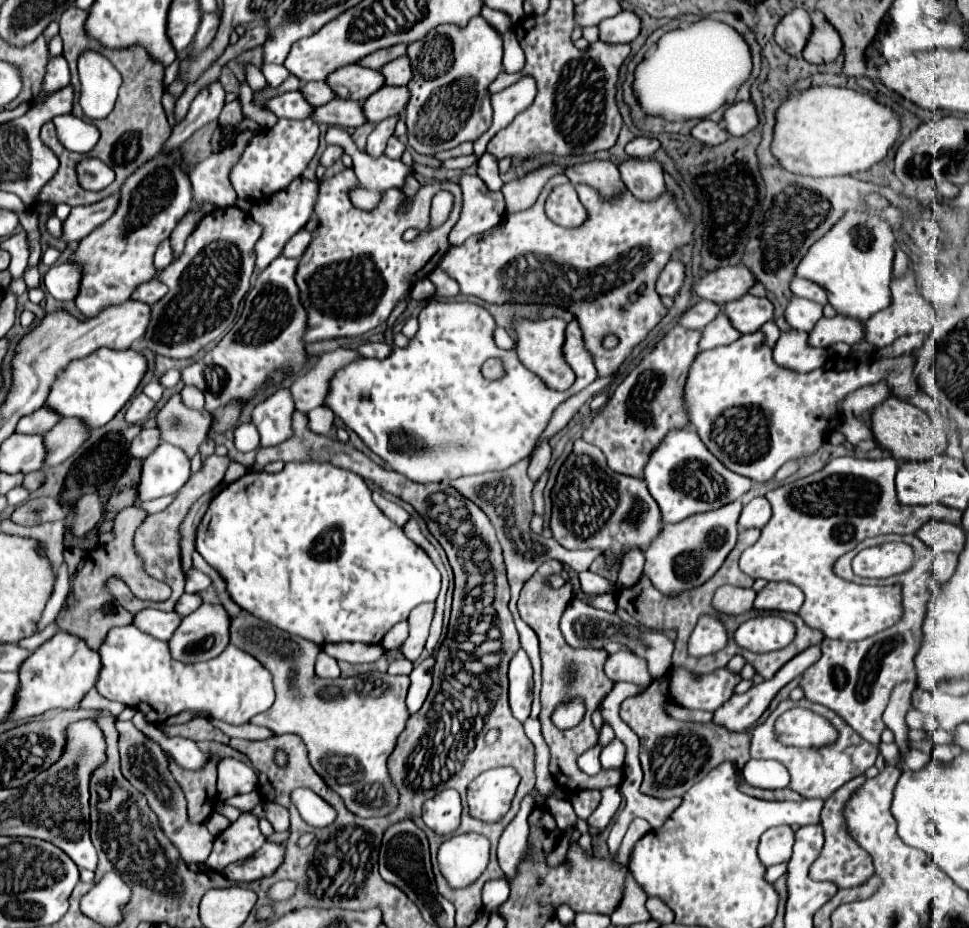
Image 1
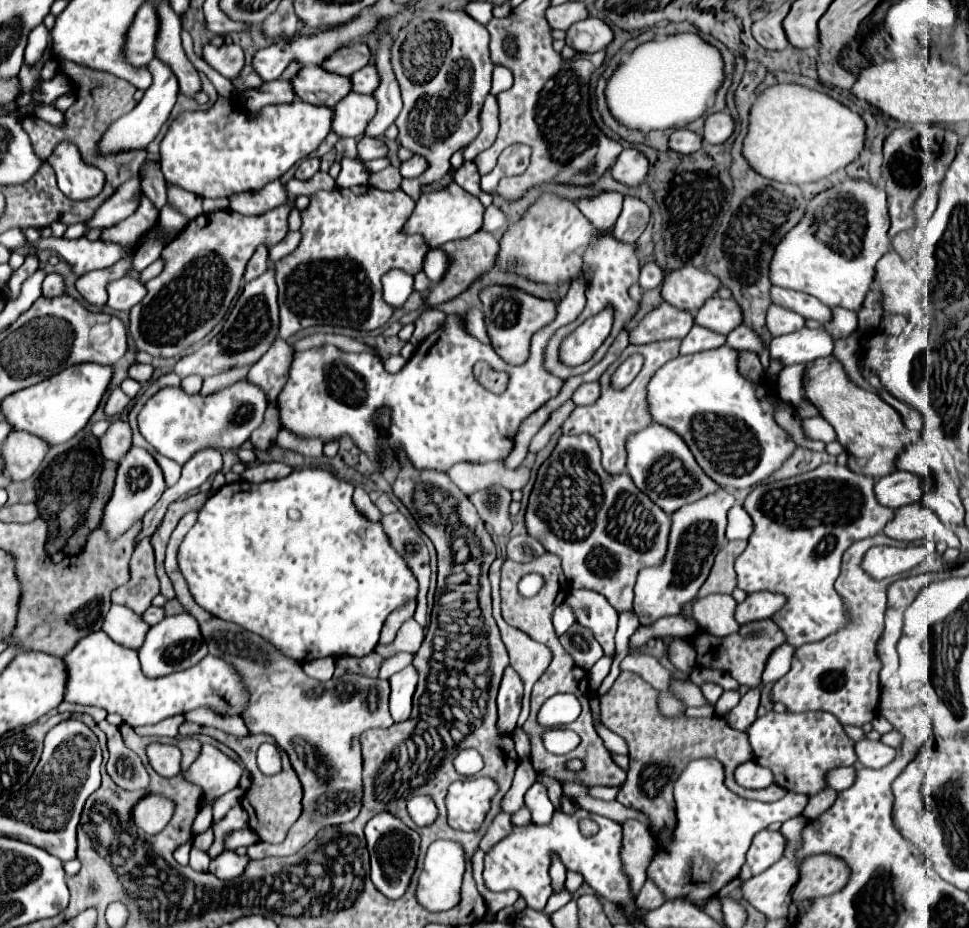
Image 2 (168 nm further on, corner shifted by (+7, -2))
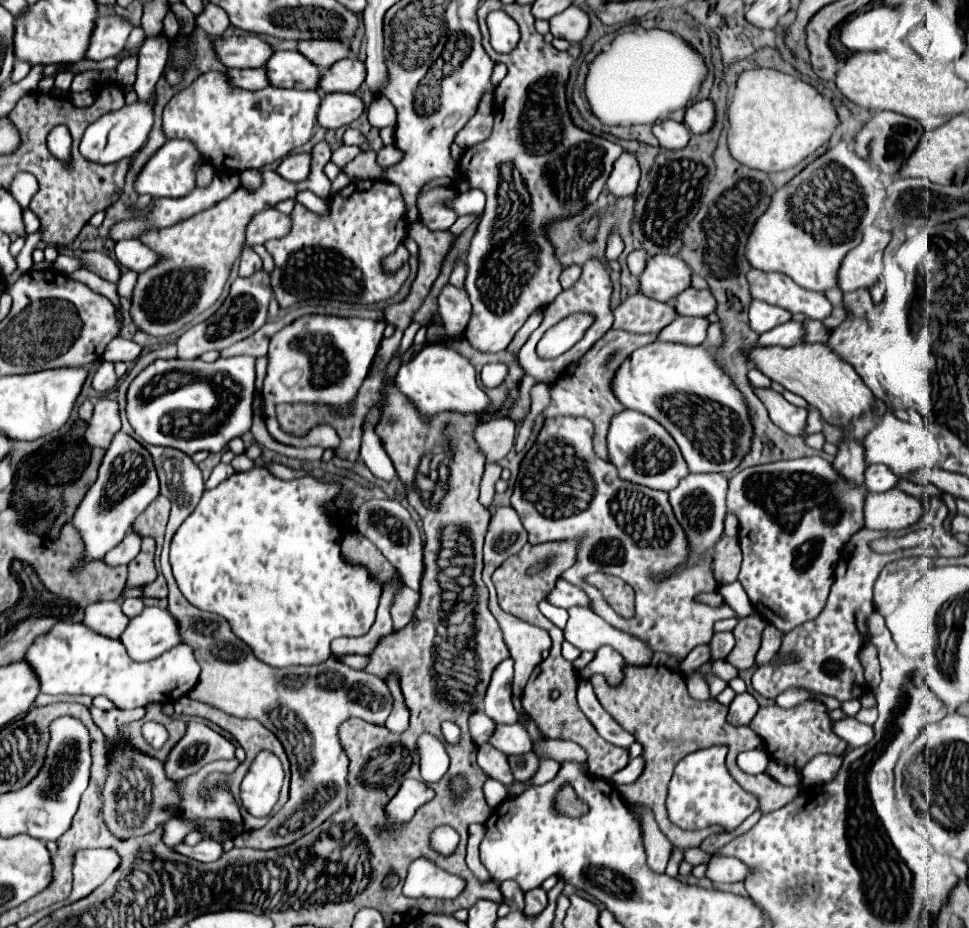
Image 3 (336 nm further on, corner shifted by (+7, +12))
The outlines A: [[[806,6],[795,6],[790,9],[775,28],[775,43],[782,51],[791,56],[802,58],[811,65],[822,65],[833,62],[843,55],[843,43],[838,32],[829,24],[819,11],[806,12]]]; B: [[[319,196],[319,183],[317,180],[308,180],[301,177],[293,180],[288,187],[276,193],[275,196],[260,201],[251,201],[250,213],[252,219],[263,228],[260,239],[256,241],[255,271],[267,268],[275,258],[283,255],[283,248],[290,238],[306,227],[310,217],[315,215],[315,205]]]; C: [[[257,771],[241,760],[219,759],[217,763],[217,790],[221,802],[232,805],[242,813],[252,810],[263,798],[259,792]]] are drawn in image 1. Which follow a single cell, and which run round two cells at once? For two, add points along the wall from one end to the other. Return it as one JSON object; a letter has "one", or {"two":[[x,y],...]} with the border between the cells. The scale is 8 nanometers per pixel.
{"A":{"two":[[812,12],[813,27],[802,51],[802,57]]},"B":"one","C":{"two":[[258,789],[235,795],[223,801]]}}

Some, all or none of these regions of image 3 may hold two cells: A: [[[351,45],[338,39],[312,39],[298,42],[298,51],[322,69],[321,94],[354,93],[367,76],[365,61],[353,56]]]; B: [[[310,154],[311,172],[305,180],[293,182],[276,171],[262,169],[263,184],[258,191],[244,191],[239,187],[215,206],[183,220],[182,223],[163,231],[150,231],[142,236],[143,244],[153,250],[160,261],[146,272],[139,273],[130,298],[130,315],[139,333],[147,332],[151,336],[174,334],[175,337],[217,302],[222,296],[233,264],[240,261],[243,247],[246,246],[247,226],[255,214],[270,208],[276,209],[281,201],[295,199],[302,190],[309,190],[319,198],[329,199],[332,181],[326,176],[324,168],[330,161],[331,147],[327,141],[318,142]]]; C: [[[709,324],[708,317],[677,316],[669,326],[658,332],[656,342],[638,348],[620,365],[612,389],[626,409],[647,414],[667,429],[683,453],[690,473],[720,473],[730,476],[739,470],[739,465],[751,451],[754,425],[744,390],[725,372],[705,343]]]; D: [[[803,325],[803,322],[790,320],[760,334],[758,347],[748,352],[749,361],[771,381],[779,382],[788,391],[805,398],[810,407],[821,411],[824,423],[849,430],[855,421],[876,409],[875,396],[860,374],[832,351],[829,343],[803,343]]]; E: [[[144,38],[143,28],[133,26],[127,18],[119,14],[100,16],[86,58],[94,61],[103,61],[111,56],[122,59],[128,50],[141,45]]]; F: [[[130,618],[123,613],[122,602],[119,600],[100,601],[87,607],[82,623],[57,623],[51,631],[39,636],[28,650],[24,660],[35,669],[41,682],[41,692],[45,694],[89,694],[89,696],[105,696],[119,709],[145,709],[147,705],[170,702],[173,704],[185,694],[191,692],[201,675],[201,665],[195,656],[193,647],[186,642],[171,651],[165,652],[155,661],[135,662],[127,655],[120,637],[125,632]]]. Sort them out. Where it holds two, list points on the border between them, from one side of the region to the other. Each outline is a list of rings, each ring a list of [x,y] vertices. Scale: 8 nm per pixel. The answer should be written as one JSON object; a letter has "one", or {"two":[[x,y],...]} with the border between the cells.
{"A":{"two":[[352,56],[338,59],[329,67],[322,69]]},"B":"one","C":{"two":[[657,339],[677,341],[689,345],[705,344]]},"D":{"two":[[802,343],[789,346],[771,345],[758,347]]},"E":{"two":[[136,26],[128,35],[123,51],[118,57]]},"F":{"two":[[82,623],[85,623],[94,631],[99,631],[104,635],[119,639]]}}

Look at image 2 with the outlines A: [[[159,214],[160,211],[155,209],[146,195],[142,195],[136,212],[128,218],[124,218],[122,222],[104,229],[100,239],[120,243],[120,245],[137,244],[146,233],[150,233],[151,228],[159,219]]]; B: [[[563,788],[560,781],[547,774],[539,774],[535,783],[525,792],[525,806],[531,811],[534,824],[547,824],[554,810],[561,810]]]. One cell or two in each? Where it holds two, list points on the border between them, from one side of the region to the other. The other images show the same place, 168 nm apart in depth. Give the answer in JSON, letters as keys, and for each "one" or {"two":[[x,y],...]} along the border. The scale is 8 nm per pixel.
{"A":"one","B":{"two":[[535,781],[540,782],[546,788],[546,795],[555,809]]}}

